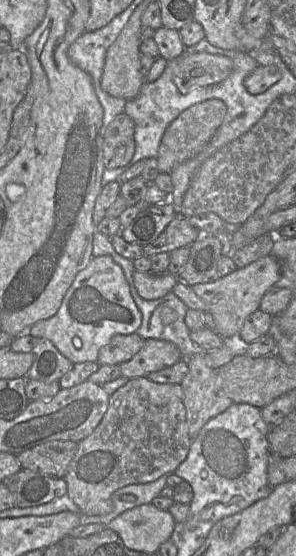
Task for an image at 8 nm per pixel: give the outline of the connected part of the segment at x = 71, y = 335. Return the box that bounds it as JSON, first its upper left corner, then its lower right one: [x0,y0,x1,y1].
[29,255,142,364]

